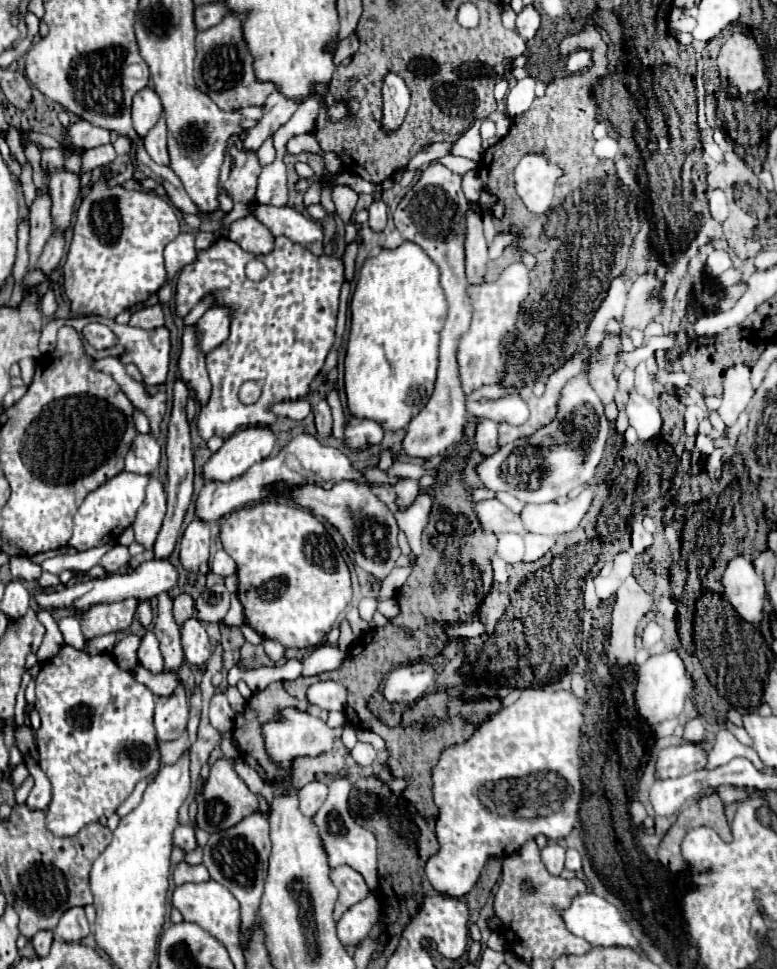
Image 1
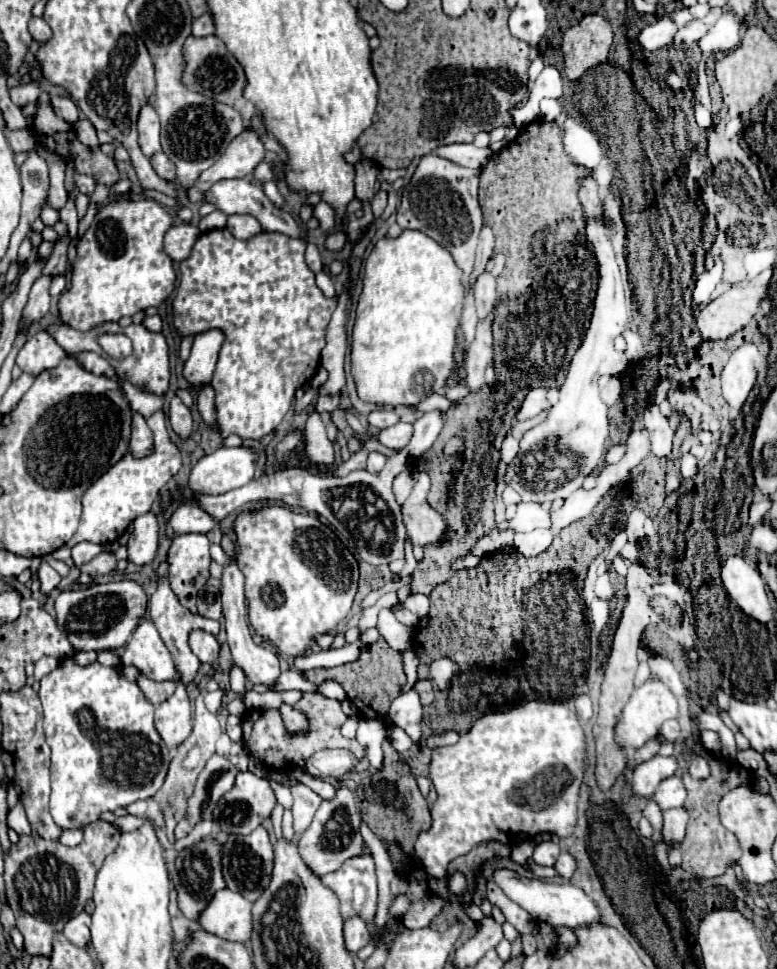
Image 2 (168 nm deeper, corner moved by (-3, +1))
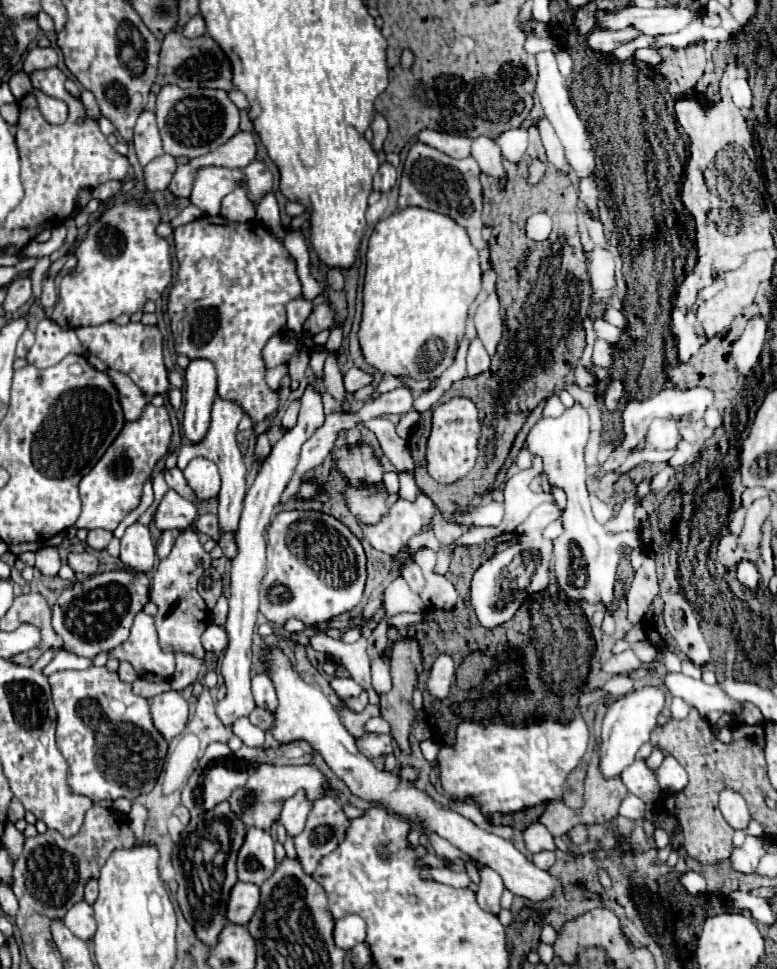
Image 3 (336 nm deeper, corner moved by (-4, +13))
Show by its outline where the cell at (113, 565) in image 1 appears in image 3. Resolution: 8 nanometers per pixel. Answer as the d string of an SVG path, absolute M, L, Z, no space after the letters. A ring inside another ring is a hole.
M70 553L68 565L74 569L76 575L94 575L98 571L98 557L94 553Z

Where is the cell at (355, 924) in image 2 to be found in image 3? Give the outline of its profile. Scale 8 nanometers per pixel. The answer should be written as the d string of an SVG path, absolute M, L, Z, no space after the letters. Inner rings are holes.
M346 915L336 921L334 927L334 941L338 947L350 951L356 943L366 939L366 923L360 915Z

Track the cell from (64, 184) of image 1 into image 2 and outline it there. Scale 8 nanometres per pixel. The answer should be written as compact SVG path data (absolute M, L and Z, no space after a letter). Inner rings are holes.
M63 237L59 243L55 243L53 247L53 255L49 257L49 261L43 267L43 273L47 273L49 277L57 277L57 275L65 275L69 269L67 263L67 245L69 245L69 237Z

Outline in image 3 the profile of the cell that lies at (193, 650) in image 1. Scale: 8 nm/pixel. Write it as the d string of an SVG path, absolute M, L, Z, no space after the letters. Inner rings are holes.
M210 623L210 625L206 627L206 631L202 633L202 645L204 645L206 651L212 651L212 653L220 655L220 653L226 649L226 645L228 645L226 631L224 631L220 625Z

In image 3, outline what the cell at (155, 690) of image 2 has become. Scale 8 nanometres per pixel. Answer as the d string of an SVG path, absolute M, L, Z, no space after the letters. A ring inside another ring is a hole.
M138 677L138 679L132 683L132 691L134 691L136 695L140 695L140 697L150 699L150 697L156 697L156 695L160 695L160 693L164 693L164 691L170 691L170 683L168 683L168 681L154 683L154 681L144 681L144 679Z

